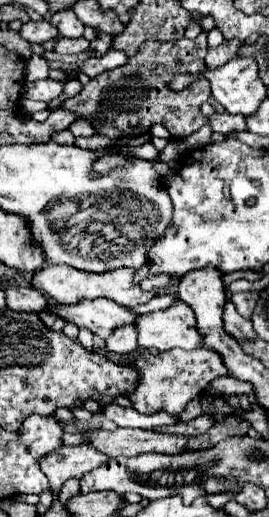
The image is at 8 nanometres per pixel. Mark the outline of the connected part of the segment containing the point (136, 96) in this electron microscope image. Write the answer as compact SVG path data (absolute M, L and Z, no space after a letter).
M201 31L197 39L179 39L179 41L147 41L139 47L137 55L129 59L127 65L117 67L113 71L105 71L91 79L81 93L67 99L61 107L67 111L75 111L79 117L87 117L99 135L107 135L111 139L127 139L147 133L155 123L165 125L175 139L189 137L199 131L205 123L213 127L217 133L229 131L245 131L245 117L231 113L213 113L205 117L201 113L201 105L207 101L209 83L199 79L187 89L173 93L169 89L169 81L175 75L191 73L197 75L205 69L205 53L207 53L207 33Z

